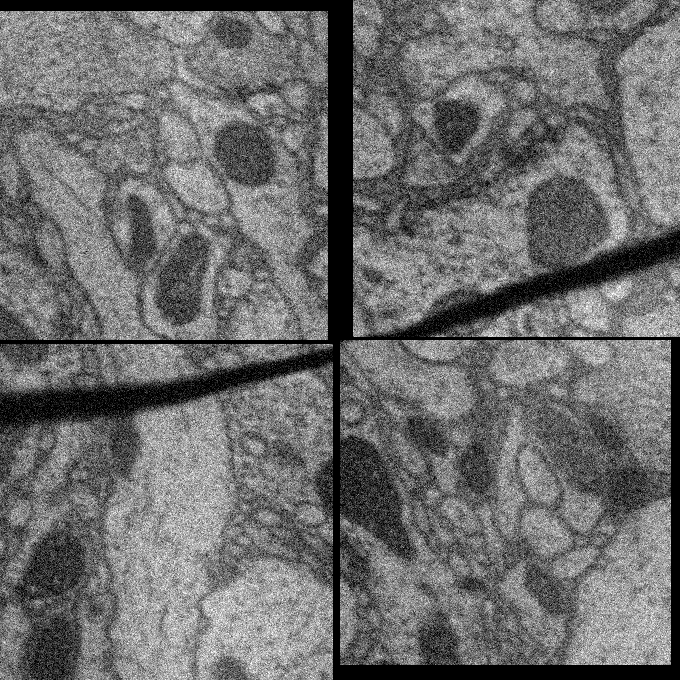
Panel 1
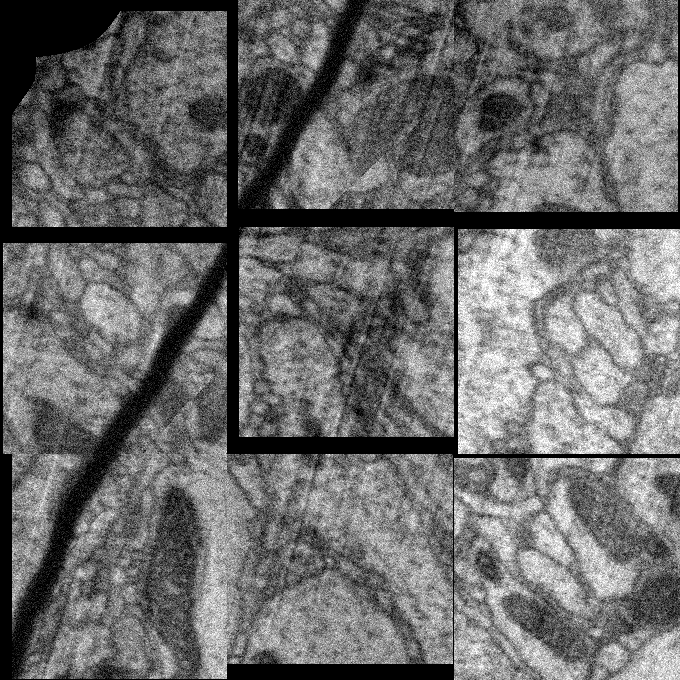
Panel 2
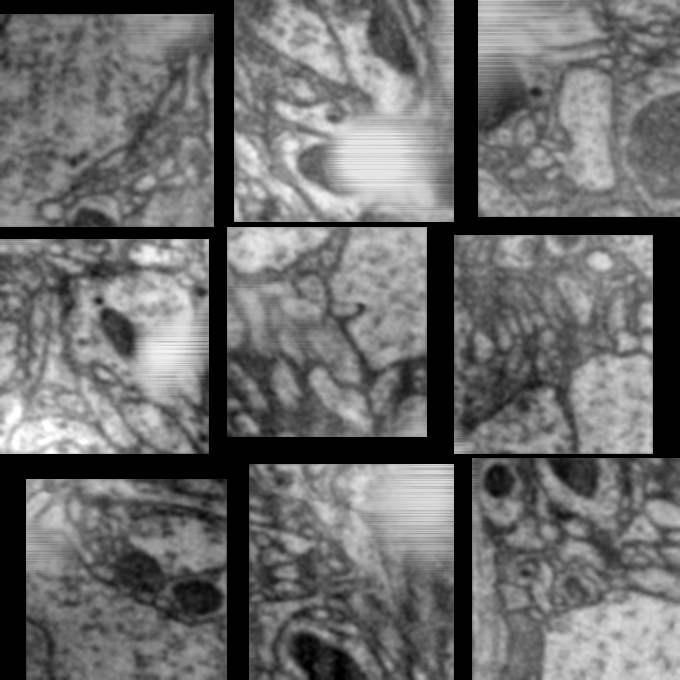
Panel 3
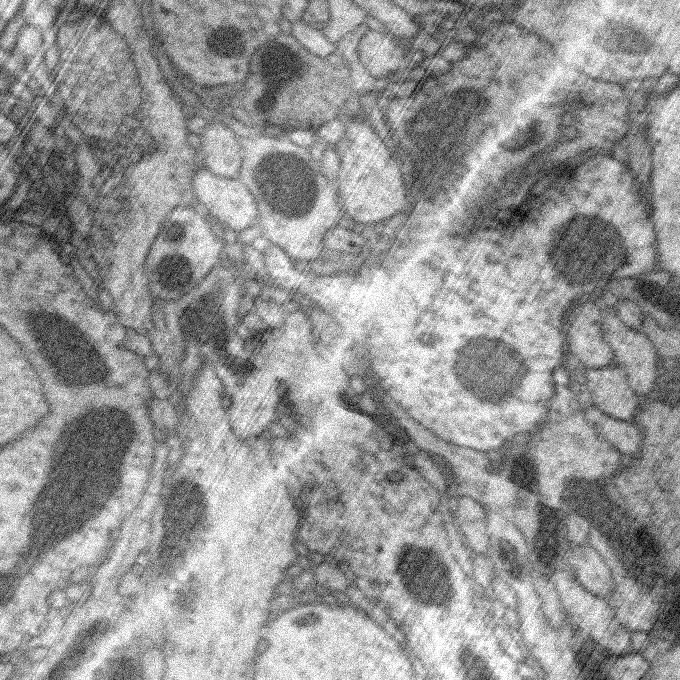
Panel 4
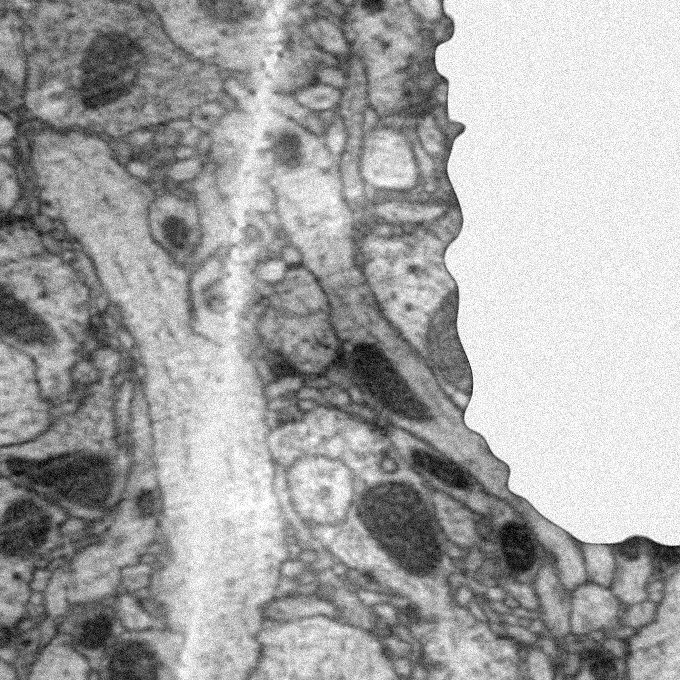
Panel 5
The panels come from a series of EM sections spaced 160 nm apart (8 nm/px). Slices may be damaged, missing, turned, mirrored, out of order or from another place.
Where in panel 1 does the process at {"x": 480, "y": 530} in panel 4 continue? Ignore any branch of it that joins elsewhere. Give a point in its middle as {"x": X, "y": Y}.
{"x": 411, "y": 458}

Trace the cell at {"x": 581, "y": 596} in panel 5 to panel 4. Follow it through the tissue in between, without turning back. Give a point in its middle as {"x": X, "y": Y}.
{"x": 592, "y": 615}

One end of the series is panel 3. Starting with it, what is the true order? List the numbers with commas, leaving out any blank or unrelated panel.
3, 2, 4, 1, 5

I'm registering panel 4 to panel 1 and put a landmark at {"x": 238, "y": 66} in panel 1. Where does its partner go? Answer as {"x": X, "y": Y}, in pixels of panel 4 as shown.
{"x": 280, "y": 96}

